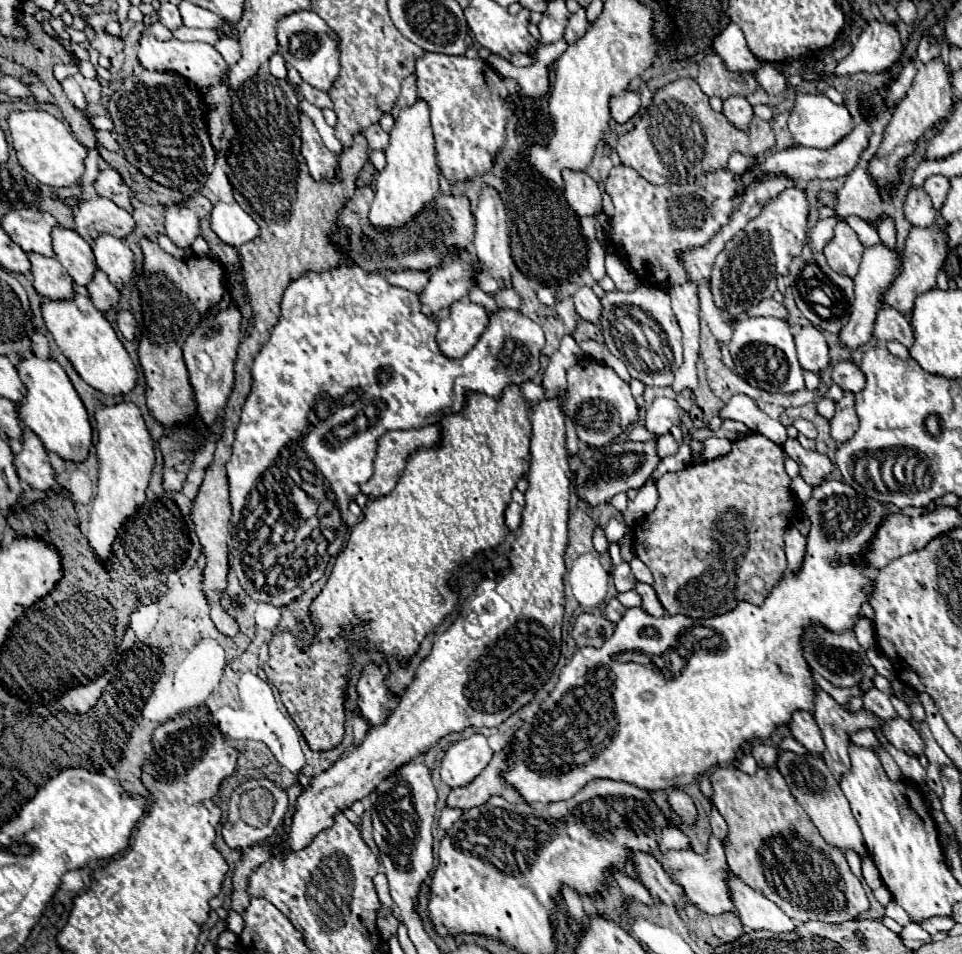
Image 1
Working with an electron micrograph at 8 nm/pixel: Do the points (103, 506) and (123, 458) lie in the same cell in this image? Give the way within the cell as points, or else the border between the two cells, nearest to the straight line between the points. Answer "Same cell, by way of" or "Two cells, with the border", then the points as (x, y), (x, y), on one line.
Same cell, by way of (121, 484)

